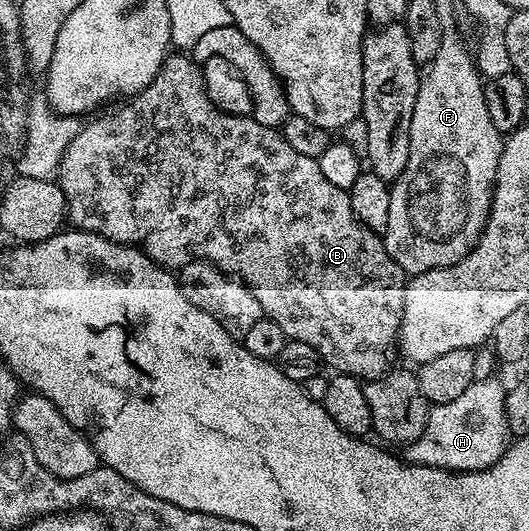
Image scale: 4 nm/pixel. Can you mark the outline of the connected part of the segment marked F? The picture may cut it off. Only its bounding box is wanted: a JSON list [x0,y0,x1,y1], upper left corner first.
[383,35,503,274]

